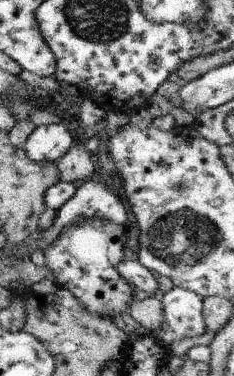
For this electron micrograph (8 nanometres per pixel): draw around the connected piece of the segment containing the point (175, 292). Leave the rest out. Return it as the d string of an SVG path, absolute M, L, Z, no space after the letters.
M173 286L160 296L166 319L164 328L152 334L168 346L180 338L200 336L207 330L203 299L191 290Z

